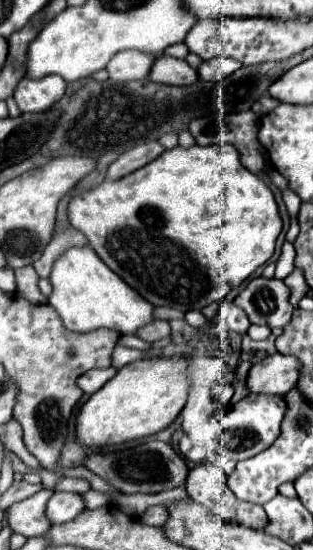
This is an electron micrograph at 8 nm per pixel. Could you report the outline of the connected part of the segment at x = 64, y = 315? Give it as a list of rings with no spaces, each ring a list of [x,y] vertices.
[[[71,247],[53,265],[49,275],[53,293],[49,303],[59,313],[63,325],[75,333],[89,333],[95,329],[113,329],[119,335],[135,335],[141,327],[155,321],[153,305],[139,297],[119,275],[111,273],[91,247]]]

